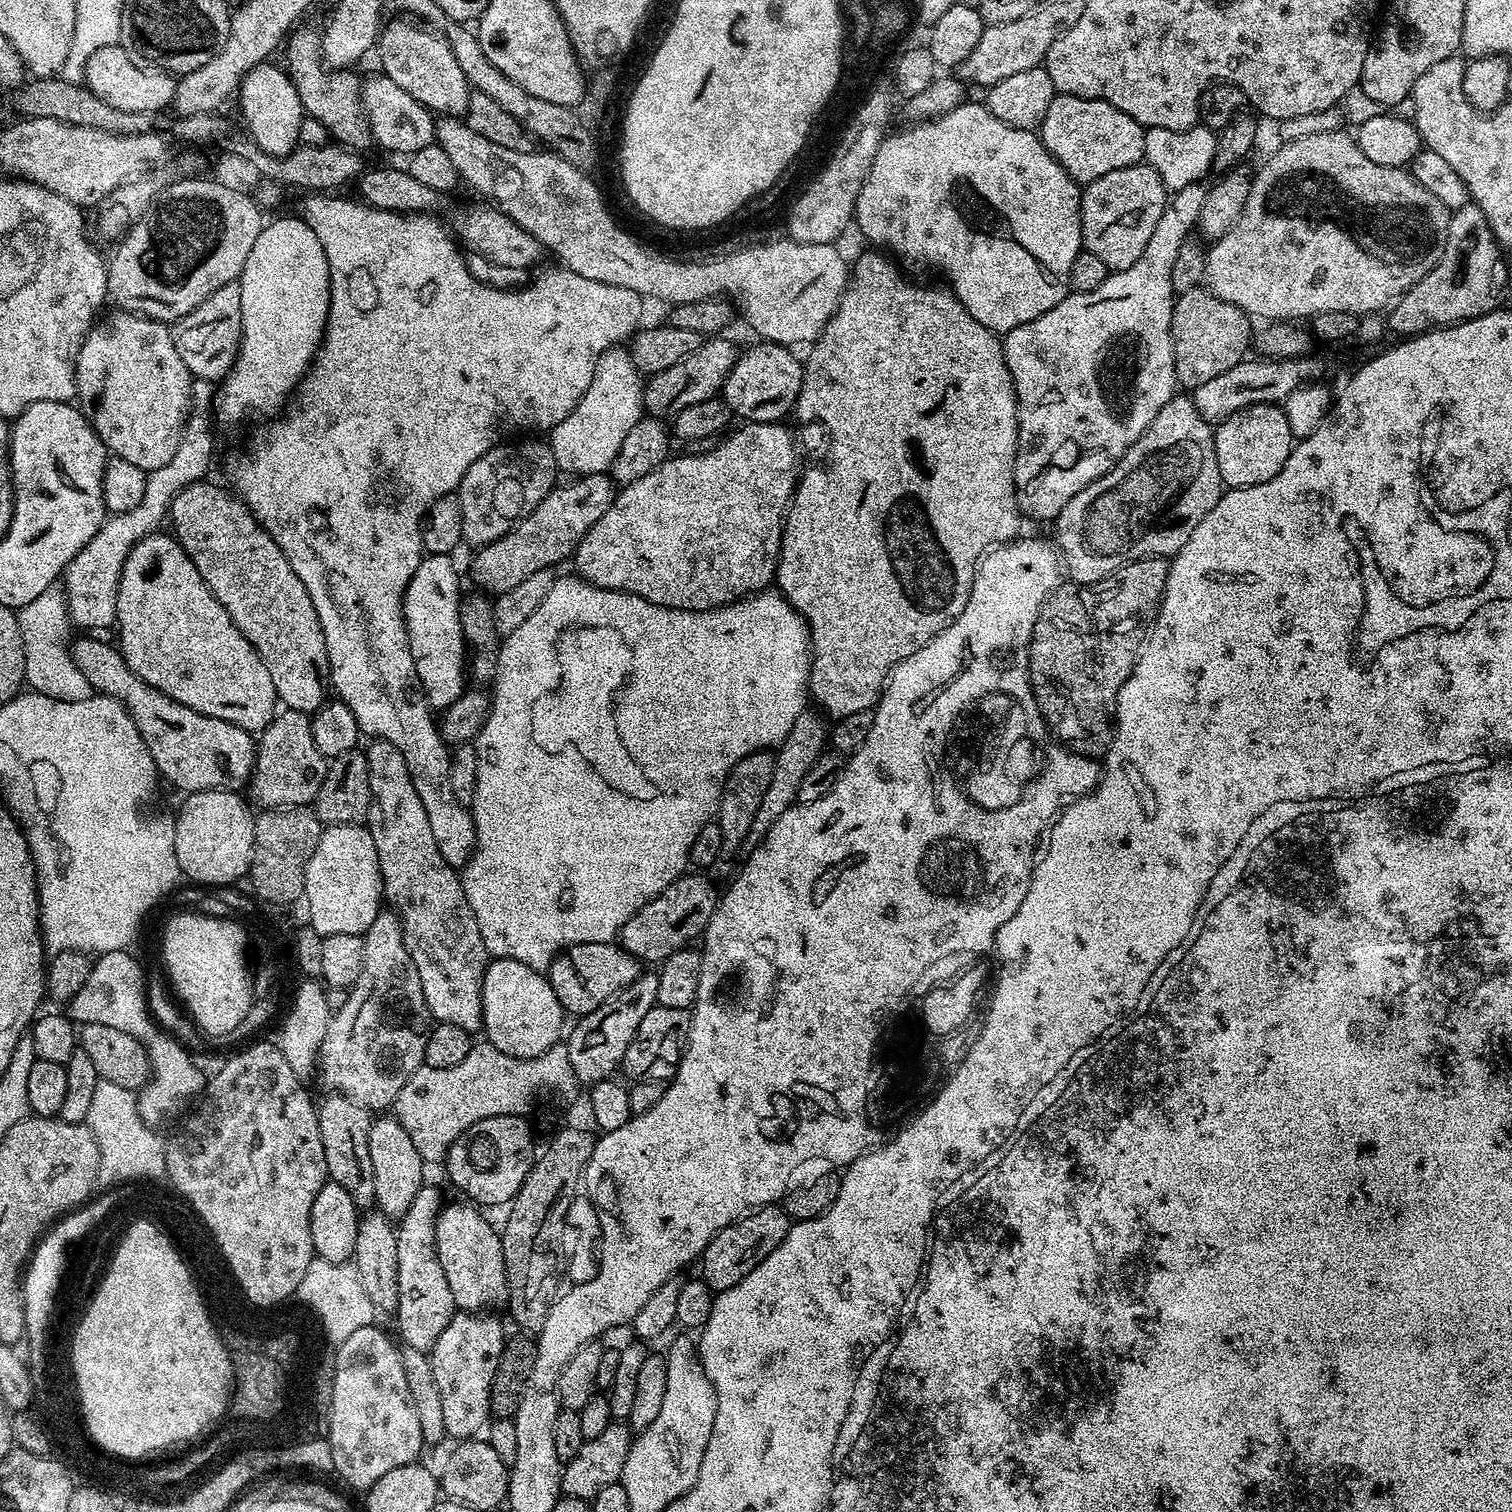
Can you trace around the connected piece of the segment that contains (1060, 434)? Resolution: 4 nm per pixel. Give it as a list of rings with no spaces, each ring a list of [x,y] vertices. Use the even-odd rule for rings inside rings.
[[[1201,182],[1185,186],[1183,190],[1171,193],[1168,203],[1164,205],[1162,210],[1162,218],[1158,218],[1158,226],[1154,226],[1154,234],[1150,234],[1150,242],[1146,242],[1146,250],[1142,254],[1142,258],[1138,258],[1138,262],[1134,262],[1134,266],[1130,266],[1121,272],[1109,274],[1106,282],[1102,282],[1102,286],[1098,286],[1098,290],[1090,290],[1089,292],[1069,291],[1068,295],[1062,298],[1062,302],[1058,302],[1058,306],[1046,310],[1046,314],[1034,318],[1034,322],[1026,322],[1022,326],[1010,330],[1003,337],[1004,357],[1006,358],[1006,366],[1012,375],[1012,385],[1016,391],[1016,413],[1018,414],[1018,450],[1016,451],[1016,465],[1012,477],[1016,483],[1016,505],[1027,519],[1029,516],[1032,520],[1055,521],[1056,516],[1062,510],[1062,506],[1066,506],[1066,502],[1070,502],[1070,498],[1074,498],[1074,494],[1078,494],[1078,490],[1090,486],[1090,482],[1094,482],[1099,476],[1105,476],[1123,458],[1125,450],[1148,429],[1150,422],[1154,422],[1158,410],[1162,410],[1164,403],[1174,394],[1174,373],[1172,371],[1172,306],[1174,303],[1172,267],[1174,266],[1174,258],[1178,258],[1180,248],[1189,239],[1188,231],[1191,228],[1193,231],[1197,227],[1202,202],[1206,202],[1208,190],[1209,185]],[[1126,332],[1140,334],[1142,342],[1146,342],[1146,344],[1140,344],[1136,352],[1104,352],[1104,348],[1110,348],[1110,344],[1106,344],[1110,340],[1110,336],[1118,336],[1118,334],[1126,334]]]

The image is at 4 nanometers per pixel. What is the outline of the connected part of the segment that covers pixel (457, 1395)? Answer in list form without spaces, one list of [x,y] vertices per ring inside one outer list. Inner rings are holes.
[[[460,1312],[438,1334],[430,1353],[434,1366],[434,1379],[438,1382],[438,1395],[442,1397],[442,1419],[446,1422],[448,1436],[453,1441],[473,1439],[476,1432],[489,1423],[492,1416],[490,1394],[494,1370],[504,1349],[506,1333],[496,1314]]]

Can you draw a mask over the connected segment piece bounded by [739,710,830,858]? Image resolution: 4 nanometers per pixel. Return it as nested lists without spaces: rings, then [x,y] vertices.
[[[806,710],[802,714],[798,714],[798,719],[794,721],[794,727],[790,729],[790,734],[786,734],[780,747],[775,749],[774,773],[771,775],[766,794],[762,796],[762,803],[754,816],[754,822],[751,823],[746,838],[740,843],[739,855],[741,857],[747,858],[750,853],[753,853],[764,840],[771,826],[778,822],[778,818],[797,803],[798,788],[802,784],[802,780],[816,759],[826,750],[826,745],[830,740],[829,725],[827,723],[824,725],[825,717],[819,711],[816,711],[817,713],[812,711]]]

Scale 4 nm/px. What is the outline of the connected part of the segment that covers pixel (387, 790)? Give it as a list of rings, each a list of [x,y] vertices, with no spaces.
[[[373,739],[369,744],[372,745],[366,748],[366,755],[372,805],[368,808],[366,827],[374,838],[374,850],[378,850],[385,897],[396,903],[394,908],[404,928],[404,941],[414,958],[414,966],[418,966],[418,978],[422,978],[429,1017],[479,1033],[484,1026],[483,978],[490,957],[464,893],[461,873],[442,858],[442,850],[434,842],[426,806],[422,806],[418,790],[414,790],[406,758],[385,740]]]

